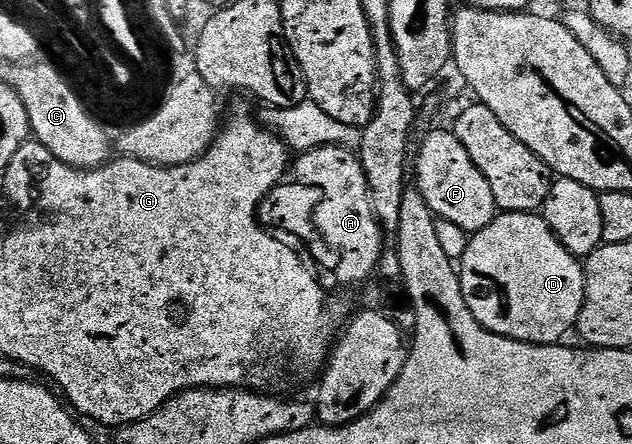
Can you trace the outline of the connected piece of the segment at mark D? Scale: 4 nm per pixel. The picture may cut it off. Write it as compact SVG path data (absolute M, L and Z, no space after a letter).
M506 211L498 214L497 218L487 225L487 229L474 231L469 236L467 253L459 260L459 274L461 277L461 288L463 297L467 301L467 309L475 313L475 321L483 325L491 333L499 333L508 339L523 341L524 343L539 343L542 345L557 345L562 342L561 339L568 331L572 332L577 325L577 318L585 304L585 269L582 260L578 256L571 254L564 245L555 237L555 233L547 225L544 214L534 213L531 211Z

